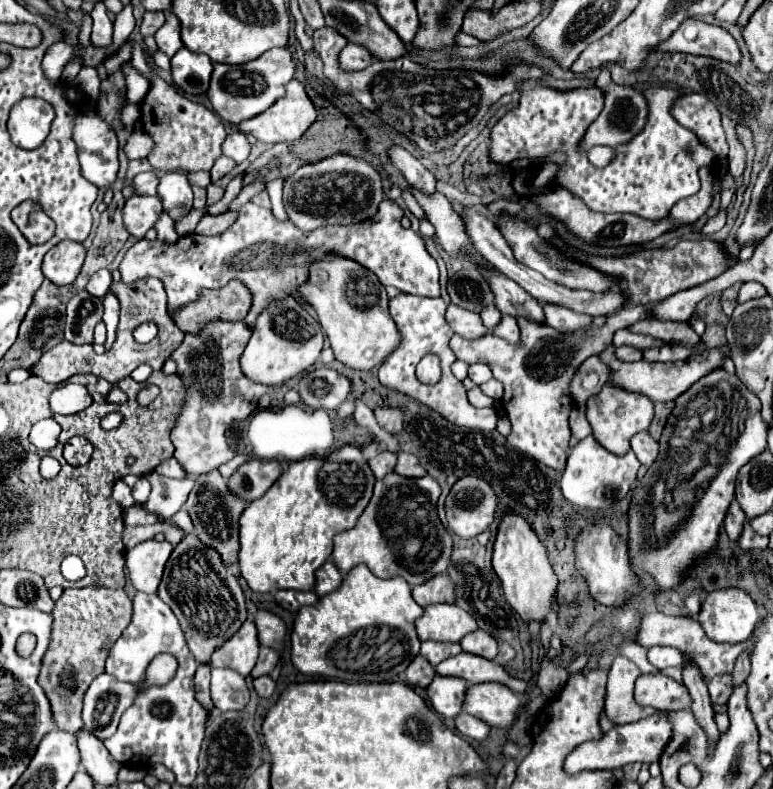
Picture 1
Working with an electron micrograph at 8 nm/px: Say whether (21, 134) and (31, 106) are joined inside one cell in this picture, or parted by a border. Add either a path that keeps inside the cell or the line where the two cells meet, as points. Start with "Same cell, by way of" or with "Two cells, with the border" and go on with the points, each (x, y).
Same cell, by way of (25, 120)

